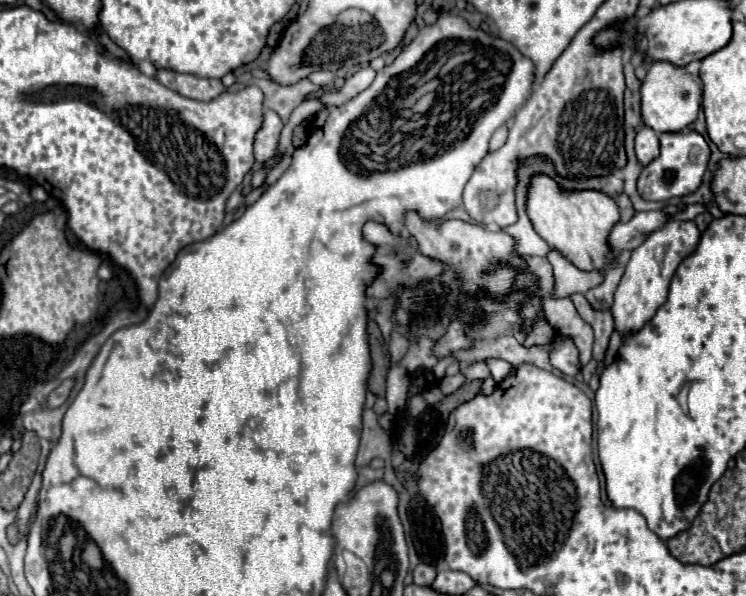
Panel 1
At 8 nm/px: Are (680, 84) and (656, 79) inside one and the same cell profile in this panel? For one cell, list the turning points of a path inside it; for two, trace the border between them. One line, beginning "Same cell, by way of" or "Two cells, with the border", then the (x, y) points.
Same cell, by way of (668, 84)

